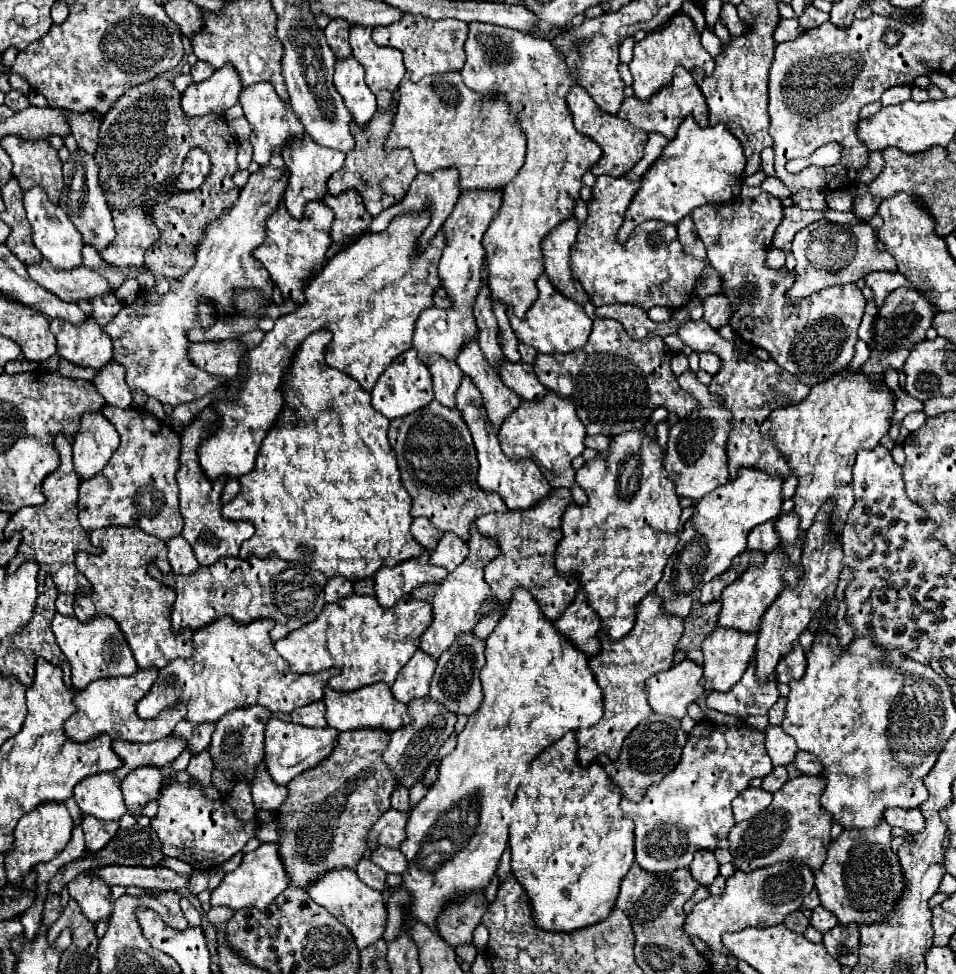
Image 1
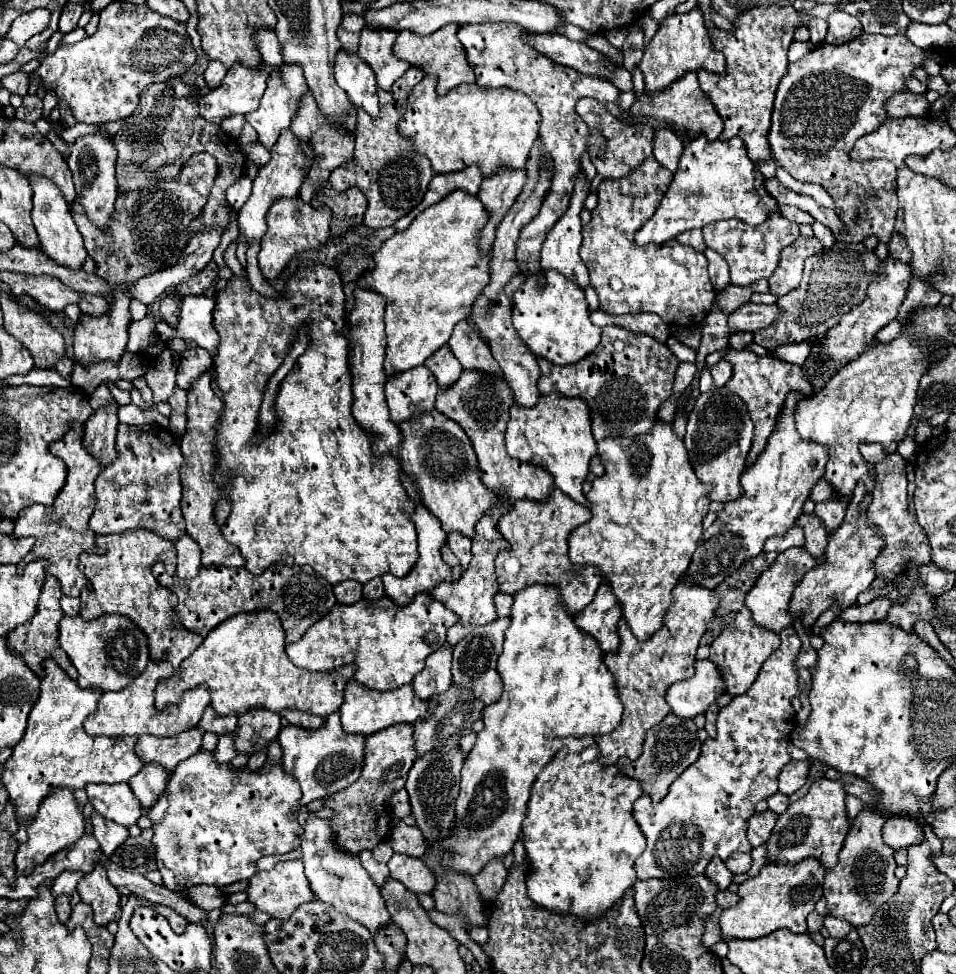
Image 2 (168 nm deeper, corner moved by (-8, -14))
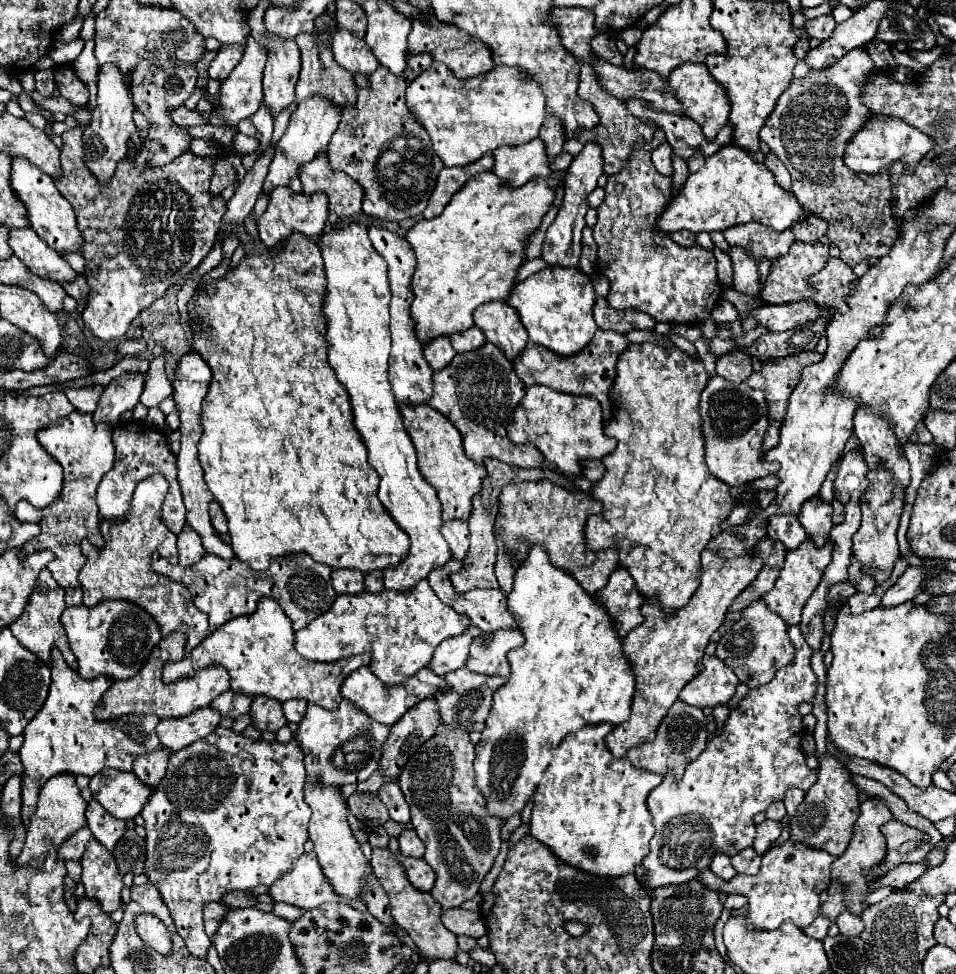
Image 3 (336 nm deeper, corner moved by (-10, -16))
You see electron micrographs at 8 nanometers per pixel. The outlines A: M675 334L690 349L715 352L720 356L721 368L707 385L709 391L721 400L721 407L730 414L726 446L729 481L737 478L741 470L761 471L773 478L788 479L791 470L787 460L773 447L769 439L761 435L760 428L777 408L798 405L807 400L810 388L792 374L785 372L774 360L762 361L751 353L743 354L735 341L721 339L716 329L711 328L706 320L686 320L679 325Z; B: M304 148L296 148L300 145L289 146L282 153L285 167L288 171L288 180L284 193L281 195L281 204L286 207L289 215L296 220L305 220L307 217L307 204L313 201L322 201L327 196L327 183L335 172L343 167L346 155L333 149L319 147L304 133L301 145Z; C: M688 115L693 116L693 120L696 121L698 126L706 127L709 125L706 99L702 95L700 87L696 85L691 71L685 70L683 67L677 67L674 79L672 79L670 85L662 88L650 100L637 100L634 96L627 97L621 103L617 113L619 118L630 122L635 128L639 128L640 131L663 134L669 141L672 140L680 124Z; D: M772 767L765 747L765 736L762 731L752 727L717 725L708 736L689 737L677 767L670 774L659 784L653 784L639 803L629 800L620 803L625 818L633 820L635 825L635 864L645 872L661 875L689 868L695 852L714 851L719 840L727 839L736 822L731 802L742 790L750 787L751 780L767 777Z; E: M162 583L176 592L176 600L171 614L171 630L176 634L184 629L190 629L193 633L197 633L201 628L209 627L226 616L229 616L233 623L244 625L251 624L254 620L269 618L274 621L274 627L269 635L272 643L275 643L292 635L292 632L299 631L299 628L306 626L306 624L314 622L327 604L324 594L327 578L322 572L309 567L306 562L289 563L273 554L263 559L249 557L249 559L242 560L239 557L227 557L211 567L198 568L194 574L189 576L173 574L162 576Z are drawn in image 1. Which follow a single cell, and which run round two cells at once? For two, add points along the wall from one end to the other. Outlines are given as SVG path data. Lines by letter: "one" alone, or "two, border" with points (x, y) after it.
A: one
B: one
C: one
D: one
E: one

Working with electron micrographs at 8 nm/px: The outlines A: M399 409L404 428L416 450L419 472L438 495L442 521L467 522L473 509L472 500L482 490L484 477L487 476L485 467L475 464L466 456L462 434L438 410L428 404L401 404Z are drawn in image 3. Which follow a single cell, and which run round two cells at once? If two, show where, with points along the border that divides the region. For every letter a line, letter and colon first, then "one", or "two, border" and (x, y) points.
A: one

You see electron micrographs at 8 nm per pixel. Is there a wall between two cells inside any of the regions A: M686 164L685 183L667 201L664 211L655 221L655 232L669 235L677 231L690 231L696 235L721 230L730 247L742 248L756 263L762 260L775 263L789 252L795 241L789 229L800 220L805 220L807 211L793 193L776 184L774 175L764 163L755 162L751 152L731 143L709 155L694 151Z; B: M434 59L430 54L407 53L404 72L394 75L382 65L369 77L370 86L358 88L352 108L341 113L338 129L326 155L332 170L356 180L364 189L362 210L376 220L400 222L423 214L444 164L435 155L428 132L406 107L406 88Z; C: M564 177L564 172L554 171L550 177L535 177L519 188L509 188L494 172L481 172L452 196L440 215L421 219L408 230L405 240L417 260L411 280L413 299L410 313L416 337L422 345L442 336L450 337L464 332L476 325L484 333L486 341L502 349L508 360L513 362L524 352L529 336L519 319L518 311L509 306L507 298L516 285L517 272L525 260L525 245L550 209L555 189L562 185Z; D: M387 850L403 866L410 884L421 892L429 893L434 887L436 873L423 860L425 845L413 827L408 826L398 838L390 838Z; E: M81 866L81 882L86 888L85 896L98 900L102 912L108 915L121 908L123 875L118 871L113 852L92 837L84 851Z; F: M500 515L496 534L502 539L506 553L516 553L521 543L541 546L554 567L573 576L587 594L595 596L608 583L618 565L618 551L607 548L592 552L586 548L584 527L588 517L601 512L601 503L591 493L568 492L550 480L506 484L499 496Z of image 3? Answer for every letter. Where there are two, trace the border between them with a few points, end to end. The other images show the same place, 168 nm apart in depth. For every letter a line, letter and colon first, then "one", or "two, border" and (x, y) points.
A: two, border (788, 229), (776, 231), (758, 221), (750, 221), (738, 223), (722, 231)
B: one
C: two, border (506, 299), (493, 299), (481, 303), (472, 313), (473, 324)
D: two, border (397, 839), (398, 849), (403, 855), (422, 858)
E: one
F: one

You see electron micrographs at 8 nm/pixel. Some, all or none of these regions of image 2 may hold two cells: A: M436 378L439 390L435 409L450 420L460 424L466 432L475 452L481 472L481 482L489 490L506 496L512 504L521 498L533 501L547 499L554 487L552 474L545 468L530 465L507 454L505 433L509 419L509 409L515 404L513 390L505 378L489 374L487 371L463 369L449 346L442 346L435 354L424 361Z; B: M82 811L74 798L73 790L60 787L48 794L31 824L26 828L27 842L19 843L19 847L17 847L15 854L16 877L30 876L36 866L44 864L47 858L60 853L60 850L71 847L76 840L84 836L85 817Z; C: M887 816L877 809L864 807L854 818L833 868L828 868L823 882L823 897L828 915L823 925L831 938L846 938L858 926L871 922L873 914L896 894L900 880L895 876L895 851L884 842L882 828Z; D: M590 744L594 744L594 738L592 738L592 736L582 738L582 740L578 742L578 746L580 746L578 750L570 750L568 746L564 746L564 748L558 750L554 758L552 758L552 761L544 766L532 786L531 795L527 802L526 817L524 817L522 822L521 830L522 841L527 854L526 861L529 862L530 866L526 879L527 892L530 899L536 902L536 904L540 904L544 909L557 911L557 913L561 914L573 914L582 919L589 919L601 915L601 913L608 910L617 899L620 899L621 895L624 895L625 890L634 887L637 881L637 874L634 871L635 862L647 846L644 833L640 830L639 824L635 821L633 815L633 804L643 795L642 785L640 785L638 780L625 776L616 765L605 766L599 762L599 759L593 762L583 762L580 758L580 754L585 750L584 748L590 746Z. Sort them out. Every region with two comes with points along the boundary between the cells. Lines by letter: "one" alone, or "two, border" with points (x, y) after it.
A: two, border (462, 368), (459, 376), (450, 385), (439, 388)
B: one
C: two, border (828, 914), (841, 917), (854, 927)
D: one

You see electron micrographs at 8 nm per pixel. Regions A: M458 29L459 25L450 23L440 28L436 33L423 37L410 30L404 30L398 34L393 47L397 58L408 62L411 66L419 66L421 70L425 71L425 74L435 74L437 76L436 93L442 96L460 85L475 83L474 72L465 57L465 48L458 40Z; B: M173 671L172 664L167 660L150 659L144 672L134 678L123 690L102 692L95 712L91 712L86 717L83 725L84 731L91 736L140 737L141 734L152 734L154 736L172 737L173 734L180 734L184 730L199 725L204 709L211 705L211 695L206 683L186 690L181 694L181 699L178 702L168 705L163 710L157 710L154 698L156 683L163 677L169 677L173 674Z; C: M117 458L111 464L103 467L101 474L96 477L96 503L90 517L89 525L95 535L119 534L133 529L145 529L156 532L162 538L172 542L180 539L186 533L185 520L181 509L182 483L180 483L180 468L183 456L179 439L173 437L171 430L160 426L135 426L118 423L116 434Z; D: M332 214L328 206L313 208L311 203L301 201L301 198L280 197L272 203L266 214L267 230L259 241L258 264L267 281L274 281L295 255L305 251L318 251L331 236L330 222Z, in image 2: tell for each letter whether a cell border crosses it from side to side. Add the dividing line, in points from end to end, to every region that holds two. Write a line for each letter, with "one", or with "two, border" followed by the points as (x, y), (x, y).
A: one
B: one
C: one
D: one

